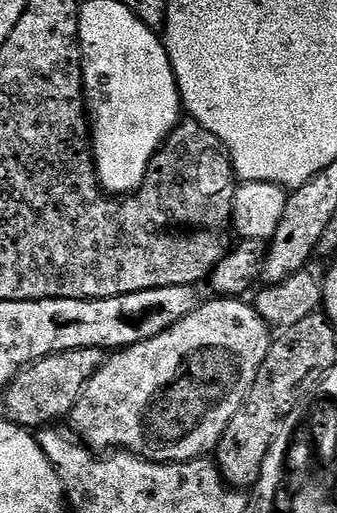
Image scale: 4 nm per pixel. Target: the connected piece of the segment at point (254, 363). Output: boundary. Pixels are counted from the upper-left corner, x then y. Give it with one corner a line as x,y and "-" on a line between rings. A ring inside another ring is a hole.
239,297
208,298
197,310
189,313
189,317
177,321
177,325
173,325
165,333
161,333
149,341
141,341
132,347
116,350
112,354
115,355
112,359
111,356
104,358
95,376
85,385
81,397
75,403
75,408
71,410
69,422
75,426
73,428
74,434
86,446
94,449
96,452
103,453
108,449
118,449
120,452
139,455
142,459
148,459
154,463
184,463
190,459
198,459
214,452
219,446
229,421
233,421
233,413
237,413
237,409
241,409
241,405
247,400
247,394
255,384
255,378
265,361
265,357
269,353
273,338
272,328
267,326
266,321
255,311
254,306
250,302
243,302
247,301

